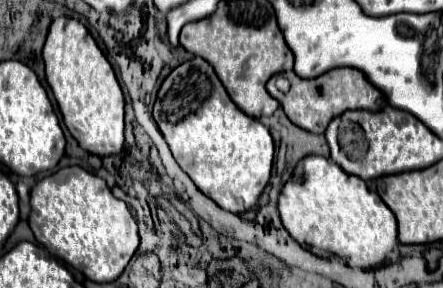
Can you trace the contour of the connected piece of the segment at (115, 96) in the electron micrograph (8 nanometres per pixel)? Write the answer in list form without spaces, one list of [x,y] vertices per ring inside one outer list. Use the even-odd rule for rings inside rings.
[[[55,18],[43,46],[45,74],[63,114],[63,122],[79,146],[97,156],[123,150],[125,142],[125,98],[113,66],[97,46],[89,30],[75,18]]]

